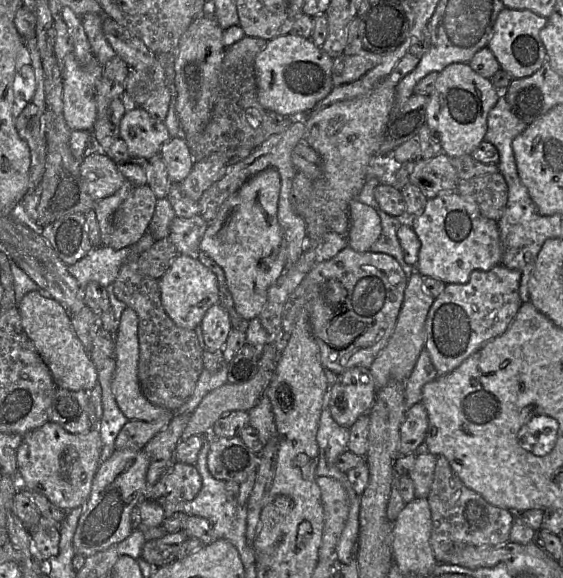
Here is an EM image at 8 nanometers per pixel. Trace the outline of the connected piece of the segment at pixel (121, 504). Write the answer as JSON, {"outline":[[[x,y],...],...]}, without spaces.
{"outline":[[[141,449],[114,451],[108,460],[100,463],[74,532],[75,554],[92,556],[122,542],[133,532],[131,512],[147,500],[146,474],[150,462],[148,455]]]}

